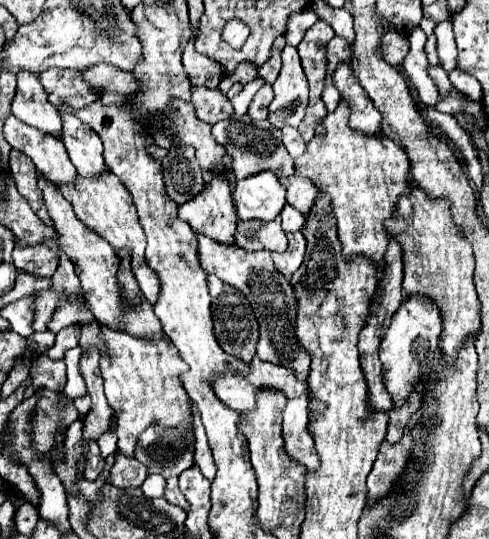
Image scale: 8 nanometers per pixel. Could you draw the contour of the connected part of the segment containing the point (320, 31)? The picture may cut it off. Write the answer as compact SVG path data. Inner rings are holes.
M319 19L311 29L307 29L303 41L297 45L299 57L301 57L301 67L309 81L307 113L297 127L297 131L305 143L309 143L313 139L315 125L321 119L325 119L325 115L327 115L327 109L321 101L321 91L325 85L325 71L327 71L325 47L333 37L335 37L335 31L331 29L331 25L327 25L325 21Z

